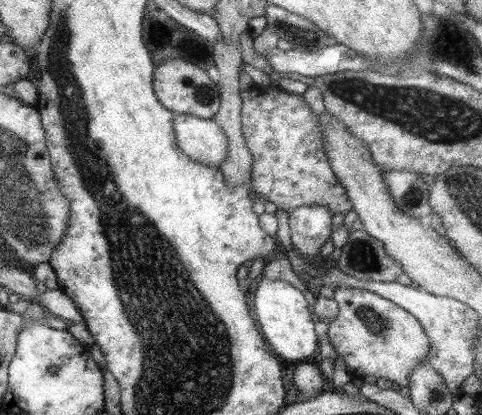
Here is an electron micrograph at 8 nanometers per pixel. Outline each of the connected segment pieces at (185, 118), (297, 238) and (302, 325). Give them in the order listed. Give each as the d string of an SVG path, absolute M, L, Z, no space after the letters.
M183 113L172 117L176 145L199 165L219 167L227 156L227 138L211 119Z
M304 204L288 213L292 247L304 259L320 258L321 246L330 239L331 215L326 206Z
M263 278L251 287L253 312L261 335L270 348L271 354L279 360L307 360L317 349L317 337L313 330L313 320L307 310L311 301L305 291L297 290L285 280Z

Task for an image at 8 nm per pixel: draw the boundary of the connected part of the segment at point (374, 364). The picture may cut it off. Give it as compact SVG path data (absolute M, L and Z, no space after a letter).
M340 286L333 291L332 299L338 309L336 317L328 324L327 338L328 342L333 345L337 356L343 360L348 375L385 378L385 380L390 380L396 388L399 387L401 391L405 392L409 384L407 380L409 373L425 361L430 348L419 321L402 308L395 306L390 300L385 300L383 297L361 288Z

